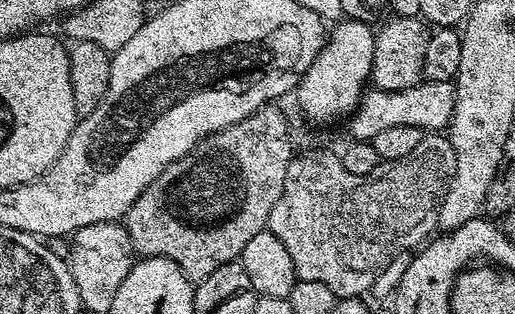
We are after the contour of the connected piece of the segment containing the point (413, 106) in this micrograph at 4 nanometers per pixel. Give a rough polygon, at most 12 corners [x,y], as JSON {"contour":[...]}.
{"contour":[[451,84],[409,90],[372,87],[351,113],[351,140],[389,126],[443,130],[451,122]]}

